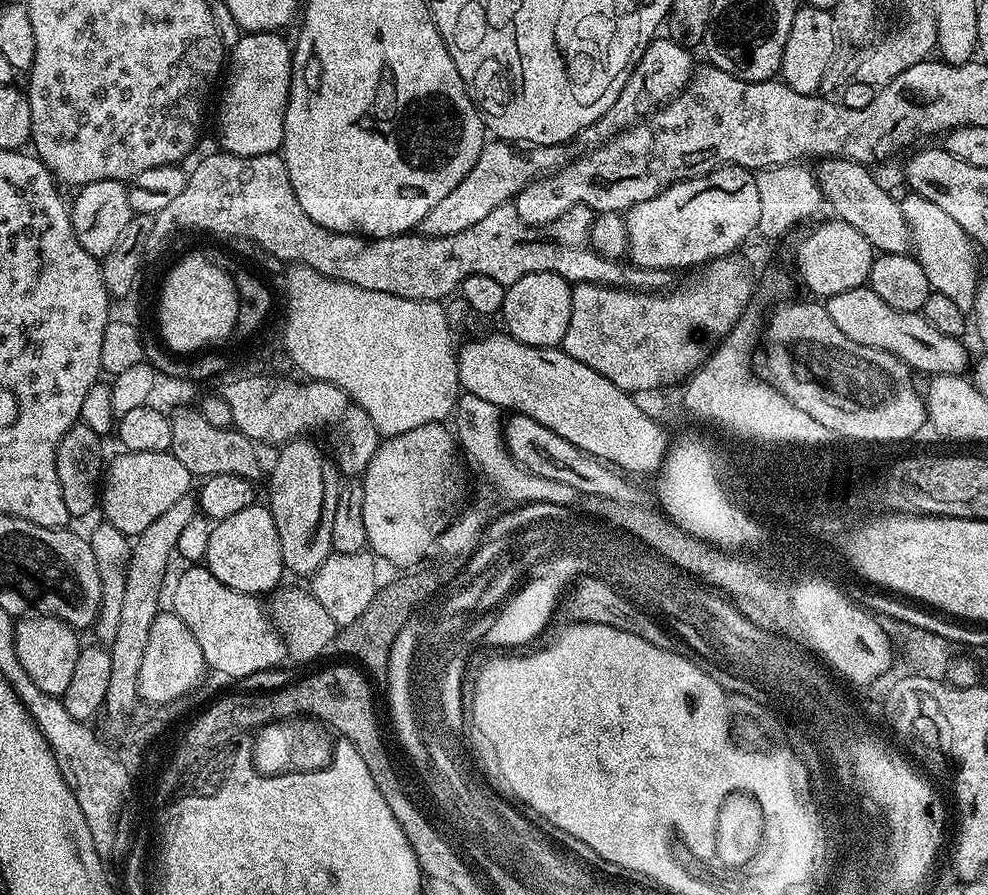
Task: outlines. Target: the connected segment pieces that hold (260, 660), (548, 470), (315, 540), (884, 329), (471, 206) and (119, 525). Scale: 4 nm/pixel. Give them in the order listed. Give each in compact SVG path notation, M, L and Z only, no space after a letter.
M207 566L200 568L188 568L176 580L176 585L172 588L171 611L176 613L182 622L194 634L198 646L202 646L202 658L209 669L221 672L224 676L229 676L232 680L240 680L243 676L256 676L259 672L264 672L267 668L276 668L280 663L285 663L286 653L284 651L284 640L276 630L276 625L272 622L272 617L260 605L261 601L255 596L247 596L238 590L230 590L230 586L222 586L218 578Z
M512 414L503 421L502 427L508 453L527 472L542 478L554 478L554 482L566 482L566 486L574 486L577 494L584 495L585 492L588 498L632 500L632 496L636 496L637 485L628 481L631 479L621 469L578 450L578 446L566 442L566 438L558 438L558 434L542 426L542 422L534 422L534 418L529 416Z
M308 438L289 440L277 451L281 452L272 464L266 499L278 530L284 567L289 573L304 578L313 576L318 566L333 553L334 506L338 506L342 483L336 465L310 441Z
M865 286L834 294L827 297L826 307L830 318L834 318L834 326L838 326L846 338L862 342L862 346L874 346L874 350L886 350L917 373L928 372L929 377L958 376L969 367L963 339L934 330L920 312L899 312L886 306L872 288Z
M499 138L485 143L470 174L466 174L466 178L462 178L462 182L458 182L458 186L454 186L454 190L450 190L450 194L446 194L446 198L422 218L419 235L424 238L449 236L470 230L470 226L482 222L490 210L498 210L498 206L515 201L517 194L530 182L568 165L574 156L570 149L568 144L525 144Z
M123 451L107 463L102 476L100 510L112 527L134 538L150 526L159 515L174 506L190 491L194 477L171 451Z

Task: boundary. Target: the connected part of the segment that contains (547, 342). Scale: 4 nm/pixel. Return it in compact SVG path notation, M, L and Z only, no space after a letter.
M531 272L504 290L502 319L507 335L531 348L555 348L563 345L566 326L570 326L570 302L573 285L553 272Z

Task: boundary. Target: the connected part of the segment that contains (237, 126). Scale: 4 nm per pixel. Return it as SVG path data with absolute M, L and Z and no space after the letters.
M279 31L249 32L227 53L224 93L220 96L220 144L223 151L235 156L279 153L284 142L284 119L292 81L293 45L283 40Z

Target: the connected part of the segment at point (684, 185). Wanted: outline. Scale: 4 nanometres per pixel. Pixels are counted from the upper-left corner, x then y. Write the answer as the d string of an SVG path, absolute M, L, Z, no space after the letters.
M728 164L725 168L715 168L710 174L702 174L698 178L689 180L680 180L677 184L671 184L669 188L664 188L654 198L646 202L638 202L638 206L629 208L624 216L626 222L626 234L628 235L628 255L627 259L635 264L637 268L667 268L677 270L676 268L692 268L703 266L709 260L717 260L723 256L731 256L748 240L748 235L753 235L758 226L758 182L755 175L749 169L739 168L733 164Z

